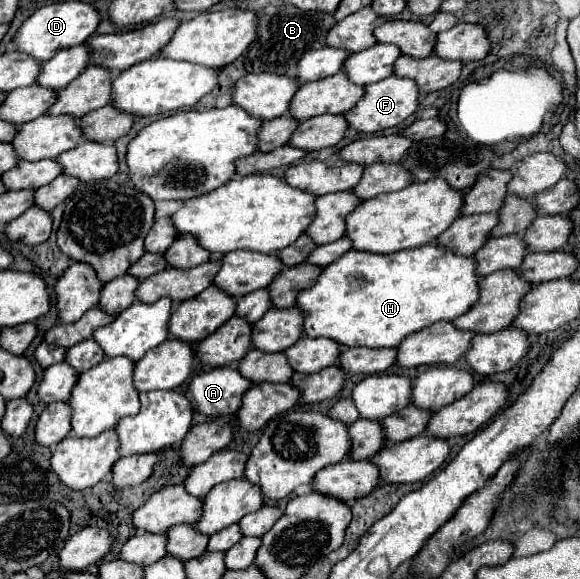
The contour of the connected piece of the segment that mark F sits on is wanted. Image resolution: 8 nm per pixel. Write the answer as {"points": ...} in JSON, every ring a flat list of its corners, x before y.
{"points":[[389,76,381,82,369,84,365,88,365,96,355,104,355,108,351,108,345,118,349,122,351,128,355,128,357,132,365,132,365,134,375,134,381,132,385,128,393,128,405,122,407,116,415,114,419,108,419,100,421,100,421,90,419,86,411,80,411,78,399,78,399,76]]}

